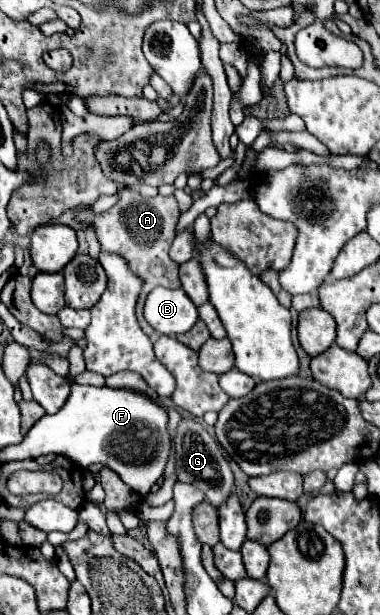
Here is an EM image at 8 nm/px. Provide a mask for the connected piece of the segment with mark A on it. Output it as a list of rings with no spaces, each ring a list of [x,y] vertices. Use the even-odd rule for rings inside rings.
[[[119,187],[117,195],[119,195],[119,201],[109,211],[95,213],[91,207],[83,207],[83,209],[75,211],[75,219],[79,223],[83,223],[83,229],[93,225],[99,245],[101,245],[101,251],[117,253],[117,255],[125,257],[125,261],[129,263],[133,273],[137,273],[137,277],[143,279],[143,291],[139,295],[139,325],[151,337],[155,331],[143,317],[145,297],[157,285],[171,287],[171,289],[181,285],[179,275],[177,275],[179,265],[175,261],[171,261],[171,257],[169,257],[169,247],[175,239],[175,225],[177,225],[181,211],[177,207],[175,197],[157,195],[153,199],[147,199],[129,187]]]

